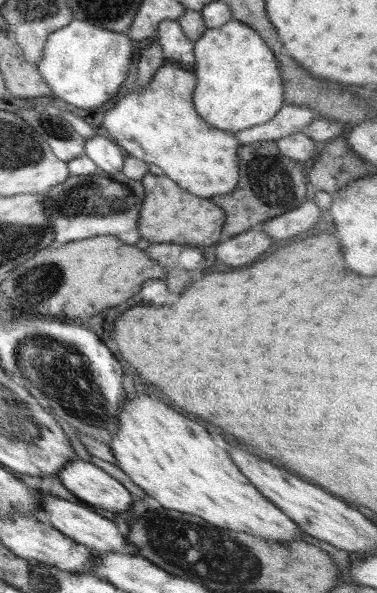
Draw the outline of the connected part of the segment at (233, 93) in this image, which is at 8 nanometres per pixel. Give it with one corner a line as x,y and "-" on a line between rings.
230,20
217,28
206,28
206,33
193,43
193,51
197,77
194,109
206,123
237,132
269,122
286,104
278,61
262,43
262,37
244,22

